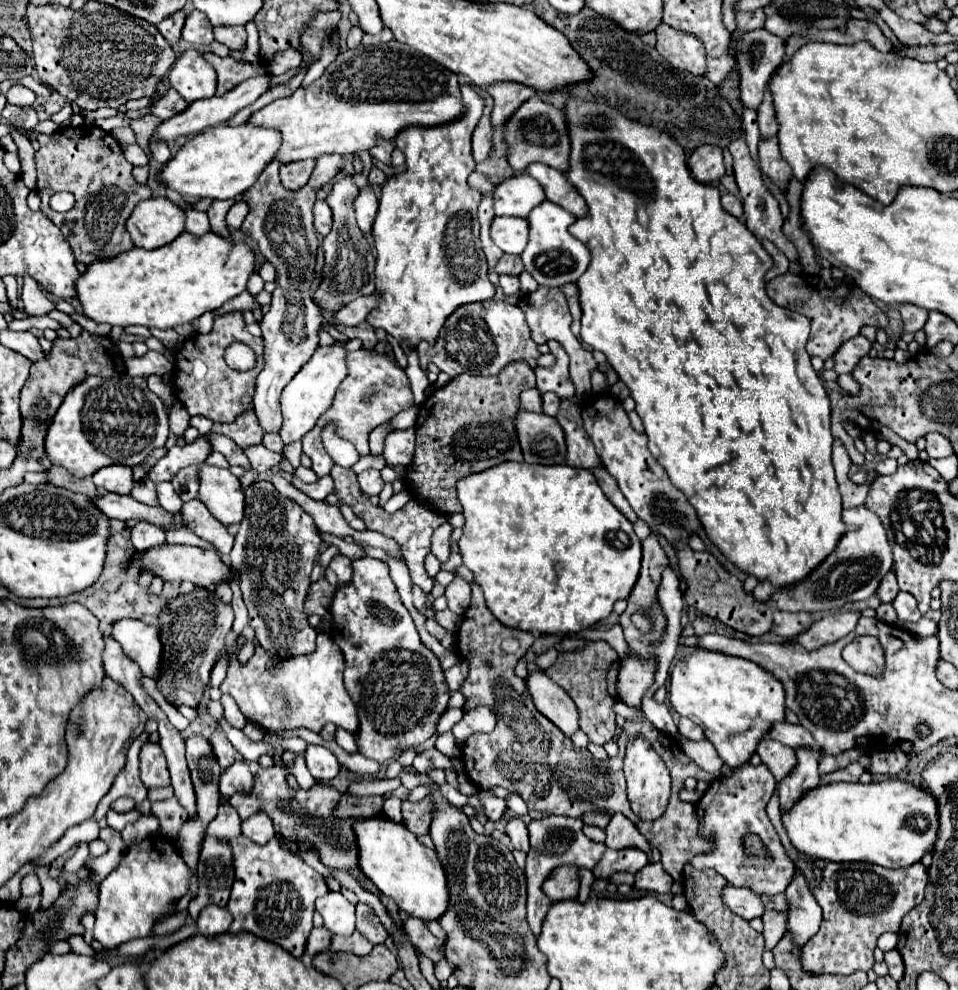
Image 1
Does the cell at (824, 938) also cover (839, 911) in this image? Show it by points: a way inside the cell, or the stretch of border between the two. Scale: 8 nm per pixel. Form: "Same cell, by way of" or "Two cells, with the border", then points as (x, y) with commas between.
Same cell, by way of (831, 926)

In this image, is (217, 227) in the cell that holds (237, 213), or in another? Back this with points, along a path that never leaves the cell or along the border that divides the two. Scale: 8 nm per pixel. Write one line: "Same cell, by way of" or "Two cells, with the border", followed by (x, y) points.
Two cells, with the border (230, 230), (226, 224), (226, 216), (229, 209), (236, 203)

